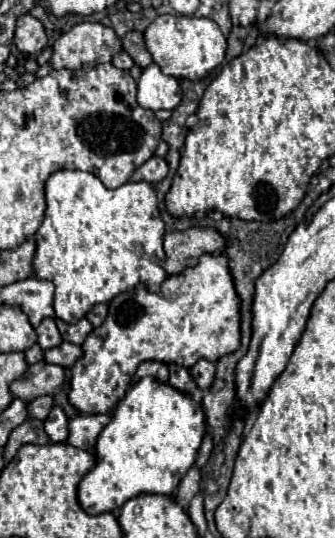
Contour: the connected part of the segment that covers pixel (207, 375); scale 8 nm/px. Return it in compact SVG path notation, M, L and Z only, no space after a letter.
M198 361L192 369L190 369L190 375L194 379L194 383L200 387L200 389L208 389L210 383L214 381L214 373L216 373L216 365L210 363L210 361Z

